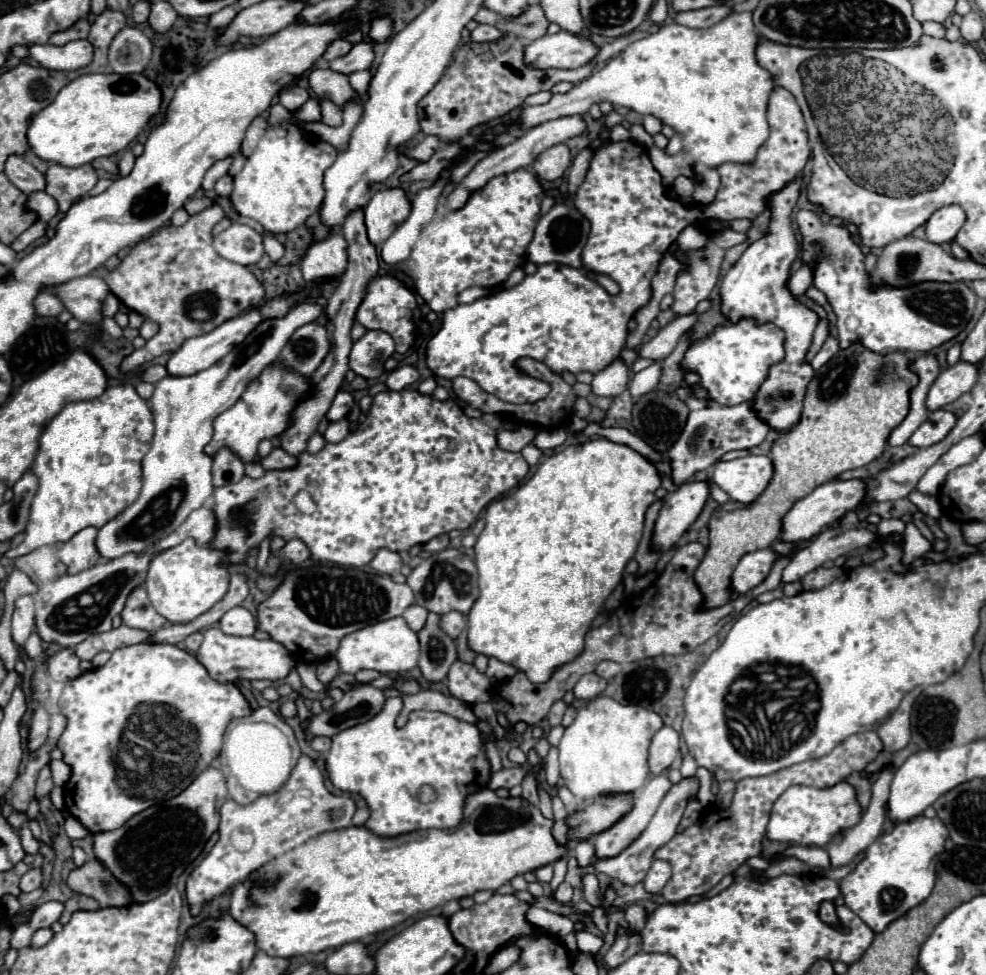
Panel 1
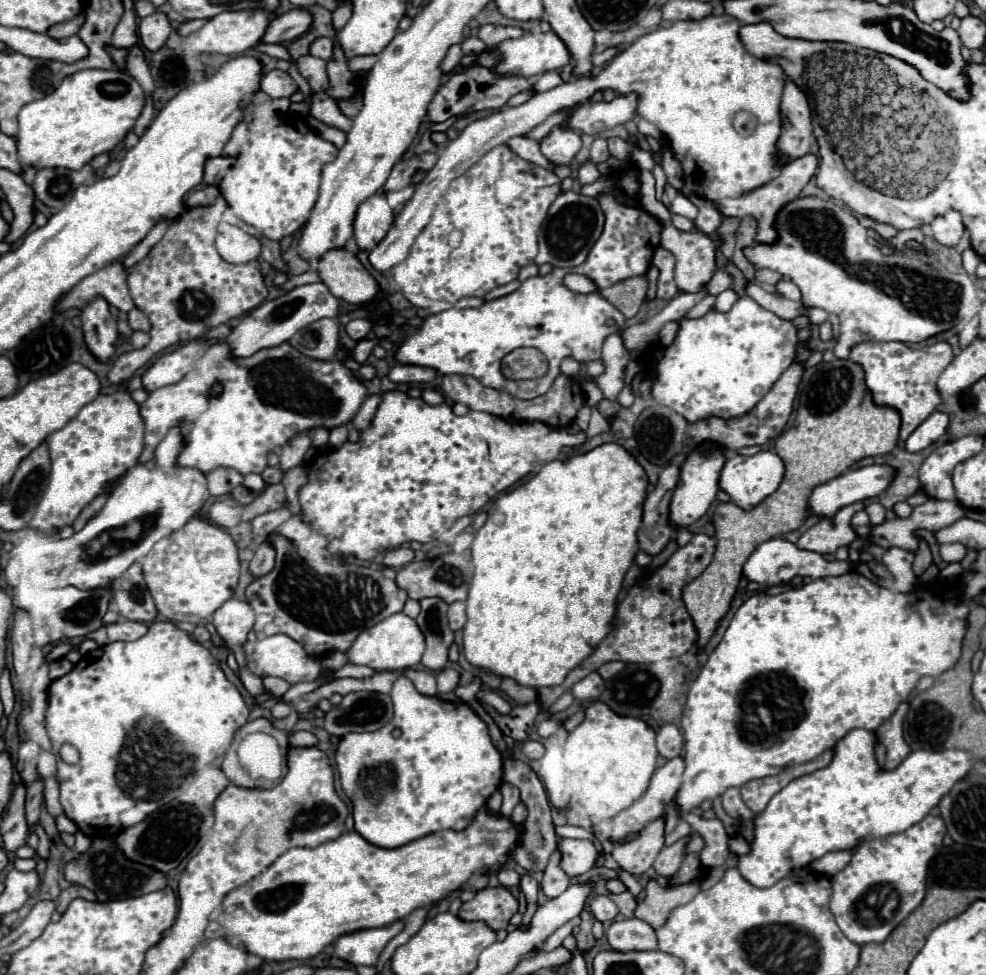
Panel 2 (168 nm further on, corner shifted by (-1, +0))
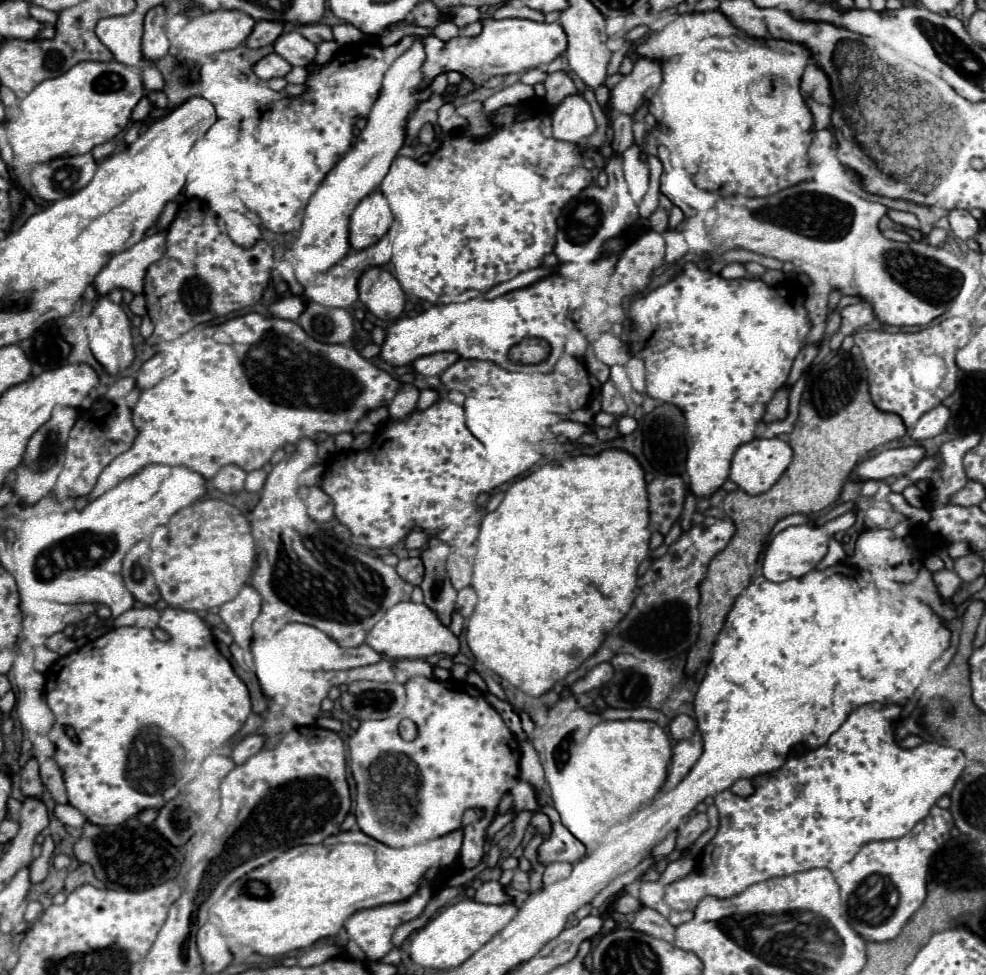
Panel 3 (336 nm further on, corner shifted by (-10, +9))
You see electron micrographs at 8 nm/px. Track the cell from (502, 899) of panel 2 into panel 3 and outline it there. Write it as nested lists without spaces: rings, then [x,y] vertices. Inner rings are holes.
[[[486,881],[474,897],[478,903],[486,905],[502,905],[502,903],[514,903],[514,899],[506,893],[506,889],[498,881]]]

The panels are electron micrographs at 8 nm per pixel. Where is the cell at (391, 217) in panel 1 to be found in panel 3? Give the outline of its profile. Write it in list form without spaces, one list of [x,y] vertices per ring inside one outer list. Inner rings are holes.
[[[382,191],[364,197],[350,217],[350,245],[352,249],[366,249],[380,241],[390,229],[394,213]]]

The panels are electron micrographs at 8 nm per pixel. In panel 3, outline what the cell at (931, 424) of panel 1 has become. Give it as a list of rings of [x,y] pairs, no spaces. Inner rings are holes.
[[[938,405],[936,409],[924,413],[918,423],[912,427],[912,439],[914,441],[924,441],[940,435],[950,419],[950,409],[944,405]]]

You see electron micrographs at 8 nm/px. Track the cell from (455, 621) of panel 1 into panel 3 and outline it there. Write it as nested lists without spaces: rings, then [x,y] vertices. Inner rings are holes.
[[[472,587],[460,589],[460,591],[458,591],[458,599],[456,599],[456,611],[458,611],[464,619],[468,619],[468,617],[472,615],[474,607],[476,607],[476,593],[474,593],[474,589],[472,589]]]

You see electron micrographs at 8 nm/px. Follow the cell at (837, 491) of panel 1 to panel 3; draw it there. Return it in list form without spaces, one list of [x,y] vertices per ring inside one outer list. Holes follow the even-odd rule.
[[[914,445],[914,447],[898,447],[898,449],[884,449],[876,453],[870,459],[864,459],[858,463],[854,469],[856,477],[854,481],[886,481],[888,477],[900,477],[912,471],[922,459],[924,459],[924,449]]]

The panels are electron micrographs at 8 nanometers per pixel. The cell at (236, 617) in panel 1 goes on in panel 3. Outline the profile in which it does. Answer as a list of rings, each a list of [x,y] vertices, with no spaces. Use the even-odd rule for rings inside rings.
[[[246,585],[232,601],[220,607],[220,617],[230,635],[234,637],[234,643],[246,651],[250,649],[252,623],[260,613],[260,605],[262,605],[260,593],[256,593],[256,589]]]

